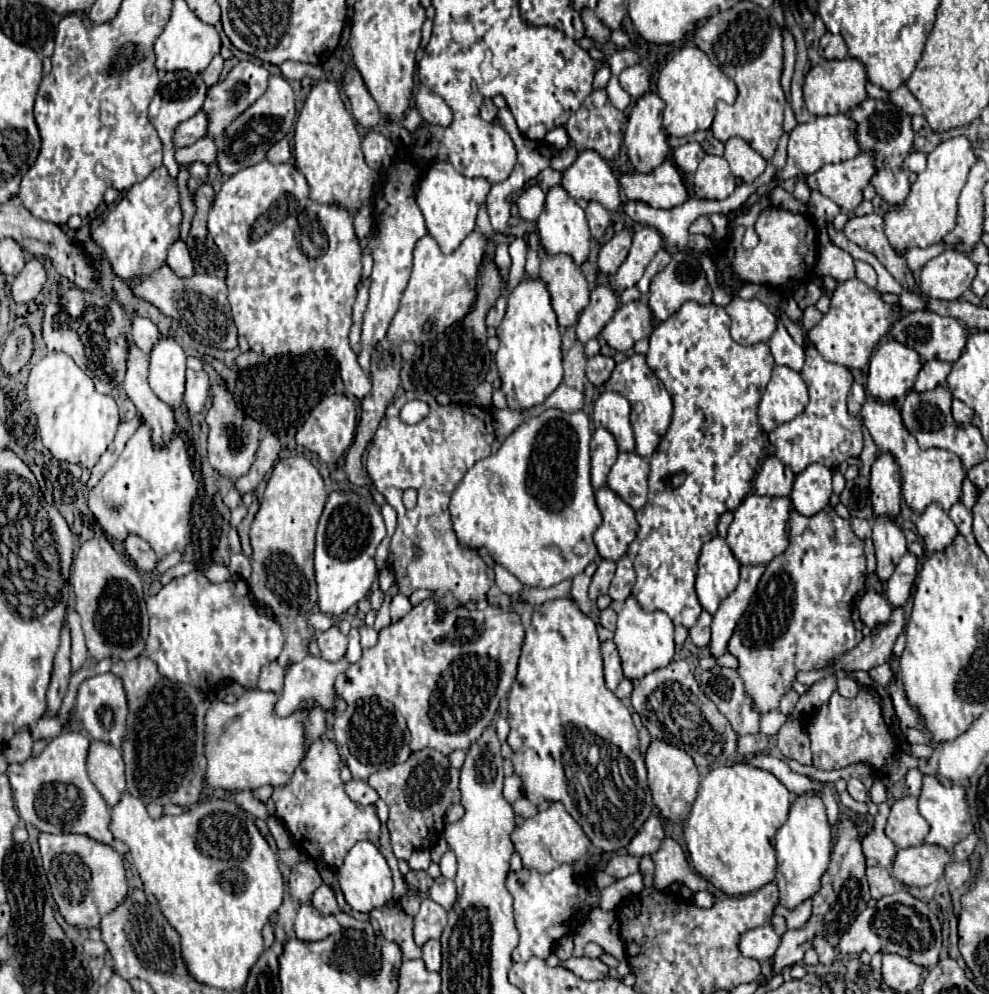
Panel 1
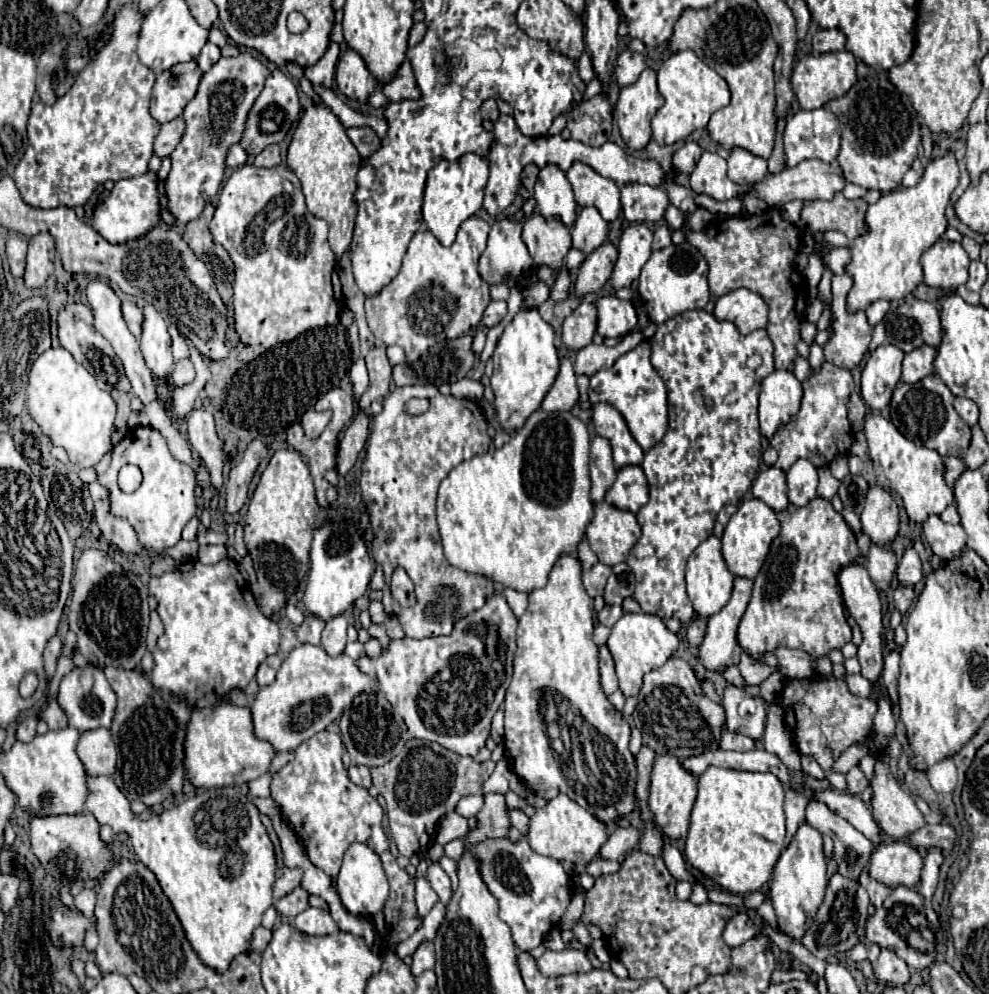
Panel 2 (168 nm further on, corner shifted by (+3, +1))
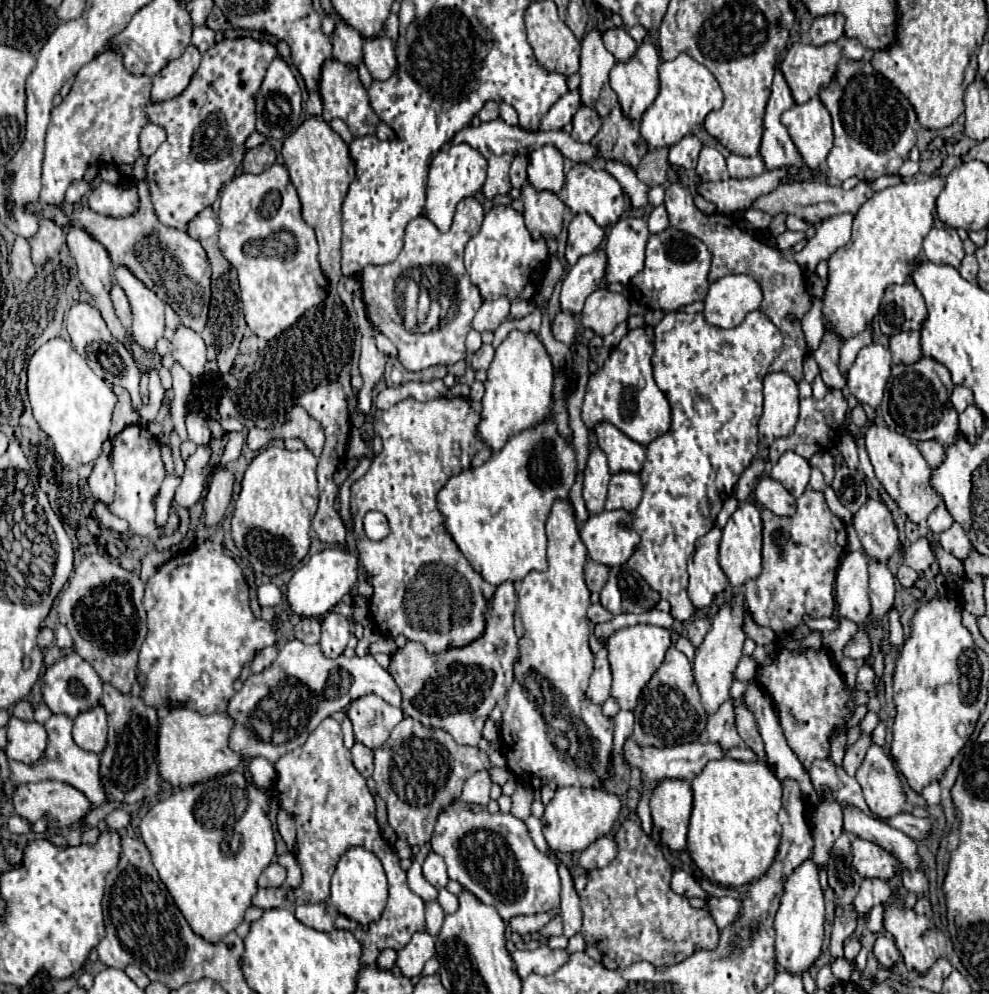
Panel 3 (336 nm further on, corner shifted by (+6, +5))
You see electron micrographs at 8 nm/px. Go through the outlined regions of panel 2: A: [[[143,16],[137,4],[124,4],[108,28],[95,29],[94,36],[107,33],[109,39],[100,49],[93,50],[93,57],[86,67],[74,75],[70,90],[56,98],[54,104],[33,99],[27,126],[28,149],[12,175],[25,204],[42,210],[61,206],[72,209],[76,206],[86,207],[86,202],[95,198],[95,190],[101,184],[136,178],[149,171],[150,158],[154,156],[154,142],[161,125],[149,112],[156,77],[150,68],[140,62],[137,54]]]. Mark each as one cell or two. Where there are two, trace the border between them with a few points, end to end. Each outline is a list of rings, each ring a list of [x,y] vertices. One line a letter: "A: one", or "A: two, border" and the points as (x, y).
A: one

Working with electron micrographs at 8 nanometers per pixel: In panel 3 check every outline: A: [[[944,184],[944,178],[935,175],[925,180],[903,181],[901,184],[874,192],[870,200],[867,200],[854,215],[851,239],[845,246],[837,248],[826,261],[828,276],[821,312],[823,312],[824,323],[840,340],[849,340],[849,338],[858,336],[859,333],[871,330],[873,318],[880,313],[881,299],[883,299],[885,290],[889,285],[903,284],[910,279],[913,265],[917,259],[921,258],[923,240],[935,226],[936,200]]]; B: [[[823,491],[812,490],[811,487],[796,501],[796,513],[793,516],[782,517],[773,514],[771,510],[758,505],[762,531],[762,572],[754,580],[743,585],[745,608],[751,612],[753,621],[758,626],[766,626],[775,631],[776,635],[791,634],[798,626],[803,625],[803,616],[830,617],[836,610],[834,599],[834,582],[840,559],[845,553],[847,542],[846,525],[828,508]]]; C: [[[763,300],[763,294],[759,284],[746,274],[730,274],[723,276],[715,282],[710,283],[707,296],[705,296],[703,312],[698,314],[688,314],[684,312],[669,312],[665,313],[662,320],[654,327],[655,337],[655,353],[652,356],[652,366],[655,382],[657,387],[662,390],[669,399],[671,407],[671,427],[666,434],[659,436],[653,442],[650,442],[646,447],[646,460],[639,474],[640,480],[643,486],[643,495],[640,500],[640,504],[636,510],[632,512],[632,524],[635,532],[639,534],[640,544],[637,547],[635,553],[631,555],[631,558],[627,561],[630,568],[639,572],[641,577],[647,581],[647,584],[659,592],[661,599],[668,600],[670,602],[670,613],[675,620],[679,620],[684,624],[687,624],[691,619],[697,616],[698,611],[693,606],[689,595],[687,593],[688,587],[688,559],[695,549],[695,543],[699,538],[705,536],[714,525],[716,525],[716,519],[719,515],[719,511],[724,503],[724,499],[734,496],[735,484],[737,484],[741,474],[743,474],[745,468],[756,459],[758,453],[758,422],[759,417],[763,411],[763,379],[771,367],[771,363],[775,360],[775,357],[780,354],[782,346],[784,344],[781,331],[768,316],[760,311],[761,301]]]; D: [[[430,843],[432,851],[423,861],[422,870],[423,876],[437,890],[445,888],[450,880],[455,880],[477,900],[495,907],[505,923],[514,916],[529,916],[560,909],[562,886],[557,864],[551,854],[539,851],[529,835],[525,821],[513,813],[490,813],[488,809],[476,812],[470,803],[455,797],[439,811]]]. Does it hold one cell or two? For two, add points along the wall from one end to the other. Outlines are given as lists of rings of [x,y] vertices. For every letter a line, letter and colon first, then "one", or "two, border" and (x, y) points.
A: one
B: one
C: two, border (759, 309), (752, 310), (737, 325), (728, 328), (708, 323), (704, 319), (702, 312)
D: two, border (432, 851), (438, 853), (443, 859), (447, 875), (450, 879)

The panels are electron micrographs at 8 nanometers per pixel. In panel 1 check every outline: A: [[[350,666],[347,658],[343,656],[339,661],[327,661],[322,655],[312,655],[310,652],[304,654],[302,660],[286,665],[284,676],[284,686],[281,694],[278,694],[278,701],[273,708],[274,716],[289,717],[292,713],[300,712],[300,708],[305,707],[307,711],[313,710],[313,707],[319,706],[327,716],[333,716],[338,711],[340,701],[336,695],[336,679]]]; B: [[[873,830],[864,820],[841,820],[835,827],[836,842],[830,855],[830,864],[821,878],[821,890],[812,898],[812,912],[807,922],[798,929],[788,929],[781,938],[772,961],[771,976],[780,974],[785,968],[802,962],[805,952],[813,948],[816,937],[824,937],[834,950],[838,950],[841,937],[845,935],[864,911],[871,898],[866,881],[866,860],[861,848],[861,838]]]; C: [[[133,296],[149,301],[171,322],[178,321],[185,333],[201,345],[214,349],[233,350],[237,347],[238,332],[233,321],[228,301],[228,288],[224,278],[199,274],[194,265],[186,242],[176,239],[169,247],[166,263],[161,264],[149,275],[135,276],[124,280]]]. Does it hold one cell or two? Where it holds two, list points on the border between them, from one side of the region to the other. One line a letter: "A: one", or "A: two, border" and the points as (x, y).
A: one
B: one
C: two, border (166, 261), (180, 276), (187, 277), (195, 273)

